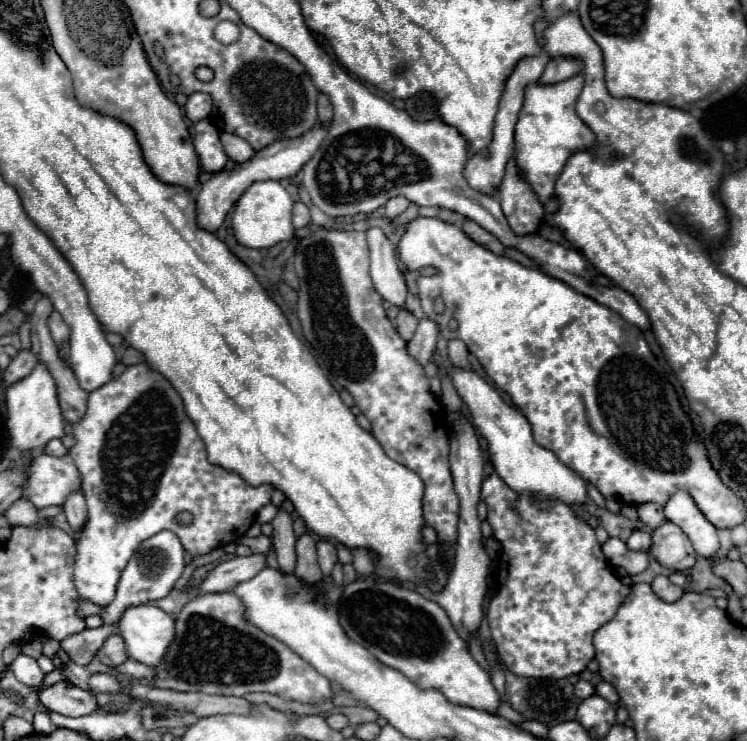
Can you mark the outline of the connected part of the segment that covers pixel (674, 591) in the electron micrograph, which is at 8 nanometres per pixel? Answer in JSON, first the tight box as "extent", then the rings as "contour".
{"extent":[651,575,683,601],"contour":[[[657,575],[657,577],[653,579],[651,587],[653,587],[655,595],[657,595],[659,599],[663,599],[663,601],[677,601],[677,599],[683,595],[683,589],[677,587],[677,585],[673,585],[665,575]]]}

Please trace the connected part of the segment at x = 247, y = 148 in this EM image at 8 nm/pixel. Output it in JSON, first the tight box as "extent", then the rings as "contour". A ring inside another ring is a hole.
{"extent":[221,131,255,163],"contour":[[[221,131],[221,143],[225,145],[225,153],[235,163],[243,163],[243,161],[251,159],[251,155],[255,153],[253,147],[245,139],[241,139],[237,135],[231,135],[231,133],[225,133],[225,131]]]}

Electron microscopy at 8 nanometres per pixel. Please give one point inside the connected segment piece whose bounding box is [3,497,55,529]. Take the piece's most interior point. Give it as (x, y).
(22, 513)

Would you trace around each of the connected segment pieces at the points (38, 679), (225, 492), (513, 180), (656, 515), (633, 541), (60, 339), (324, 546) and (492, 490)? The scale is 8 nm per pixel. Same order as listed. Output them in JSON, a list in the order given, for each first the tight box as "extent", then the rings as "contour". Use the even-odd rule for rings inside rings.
[{"extent":[9,655,45,687],"contour":[[[19,655],[19,657],[9,665],[9,669],[15,673],[15,677],[17,677],[21,683],[25,683],[25,685],[29,685],[29,687],[39,687],[39,685],[43,683],[43,679],[45,679],[45,673],[39,669],[37,661],[31,659],[31,657],[25,657],[25,655]]]},{"extent":[69,363,273,607],"contour":[[[147,363],[129,365],[127,371],[109,381],[105,387],[89,393],[87,415],[73,425],[73,433],[77,443],[69,449],[69,453],[83,477],[83,495],[89,503],[89,521],[75,539],[75,587],[83,601],[93,601],[101,607],[111,603],[111,599],[115,599],[115,587],[121,571],[139,543],[151,535],[163,529],[173,531],[193,557],[205,555],[215,547],[239,541],[255,521],[259,509],[271,503],[273,485],[253,487],[237,473],[207,461],[205,443],[193,421],[187,417],[179,393]],[[181,511],[189,511],[193,515],[191,525],[177,525],[175,515]]]},{"extent":[499,163,543,235],"contour":[[[515,163],[507,165],[503,183],[499,187],[499,203],[501,211],[515,235],[537,233],[543,221],[543,205],[537,201],[537,195],[525,183],[525,179],[517,173]]]},{"extent":[637,503,667,529],"contour":[[[645,503],[637,507],[639,511],[639,519],[649,527],[649,529],[657,529],[659,525],[663,525],[667,519],[663,515],[663,507],[657,503]]]},{"extent":[626,529,651,551],"contour":[[[635,529],[626,541],[626,545],[631,550],[647,551],[651,547],[651,535],[643,529]]]},{"extent":[47,311,69,345],"contour":[[[53,311],[51,315],[49,315],[49,319],[47,319],[47,325],[49,325],[49,331],[51,331],[51,335],[53,335],[53,339],[55,339],[55,343],[57,345],[63,345],[67,339],[69,339],[69,327],[63,323],[63,319],[61,319],[61,315],[57,313],[57,311]]]},{"extent":[317,539,337,575],"contour":[[[321,539],[317,543],[317,557],[319,557],[319,567],[323,571],[323,575],[331,575],[333,565],[337,563],[337,549],[331,541]]]},{"extent":[481,471,629,679],"contour":[[[495,471],[483,479],[481,499],[487,503],[487,521],[493,527],[493,535],[503,545],[503,557],[499,557],[497,565],[499,593],[491,599],[487,611],[499,661],[509,671],[523,677],[561,679],[581,673],[595,655],[593,633],[615,617],[629,587],[613,575],[613,569],[601,553],[595,531],[587,523],[581,523],[565,503],[537,501],[513,493]]]}]

